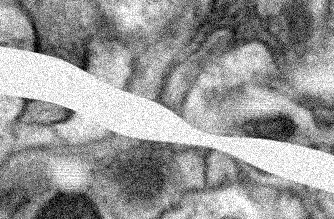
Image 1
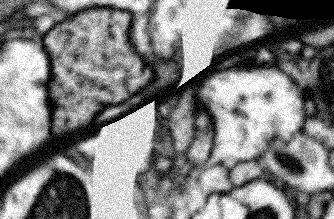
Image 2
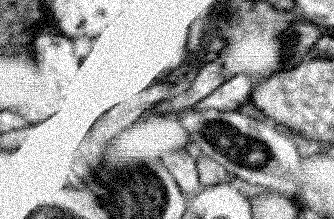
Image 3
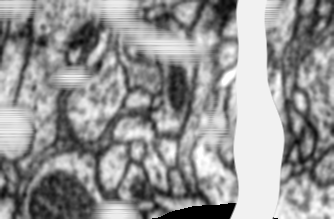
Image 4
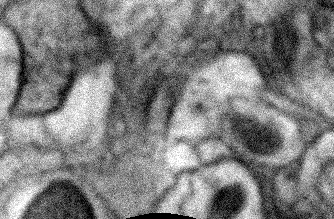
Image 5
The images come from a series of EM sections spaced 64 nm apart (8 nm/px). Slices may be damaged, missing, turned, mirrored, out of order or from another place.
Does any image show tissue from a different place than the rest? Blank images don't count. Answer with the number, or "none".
4

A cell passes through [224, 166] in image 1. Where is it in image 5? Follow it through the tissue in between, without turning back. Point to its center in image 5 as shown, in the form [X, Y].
[212, 150]

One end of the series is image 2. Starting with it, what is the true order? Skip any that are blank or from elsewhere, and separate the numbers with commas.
2, 5, 1, 3

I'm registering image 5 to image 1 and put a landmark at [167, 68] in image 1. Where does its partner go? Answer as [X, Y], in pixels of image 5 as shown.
[153, 83]

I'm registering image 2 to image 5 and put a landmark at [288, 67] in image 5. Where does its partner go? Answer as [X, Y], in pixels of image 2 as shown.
[331, 93]

